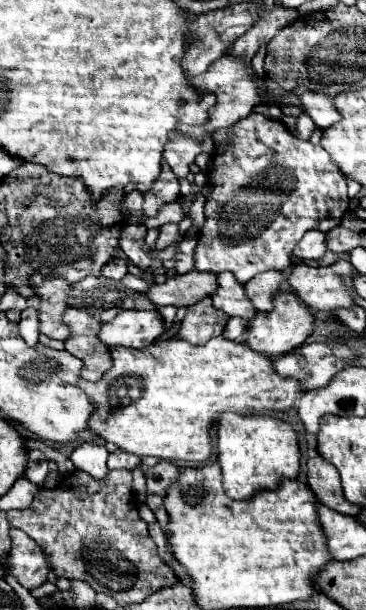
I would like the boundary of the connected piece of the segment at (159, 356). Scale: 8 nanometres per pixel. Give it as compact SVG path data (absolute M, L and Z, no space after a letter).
M223 336L203 346L169 338L157 340L145 350L111 348L113 366L105 372L105 378L99 382L79 380L79 388L95 404L89 430L135 456L207 462L211 458L211 428L217 414L285 412L301 392L295 380L273 374L271 360L265 354L247 348Z

